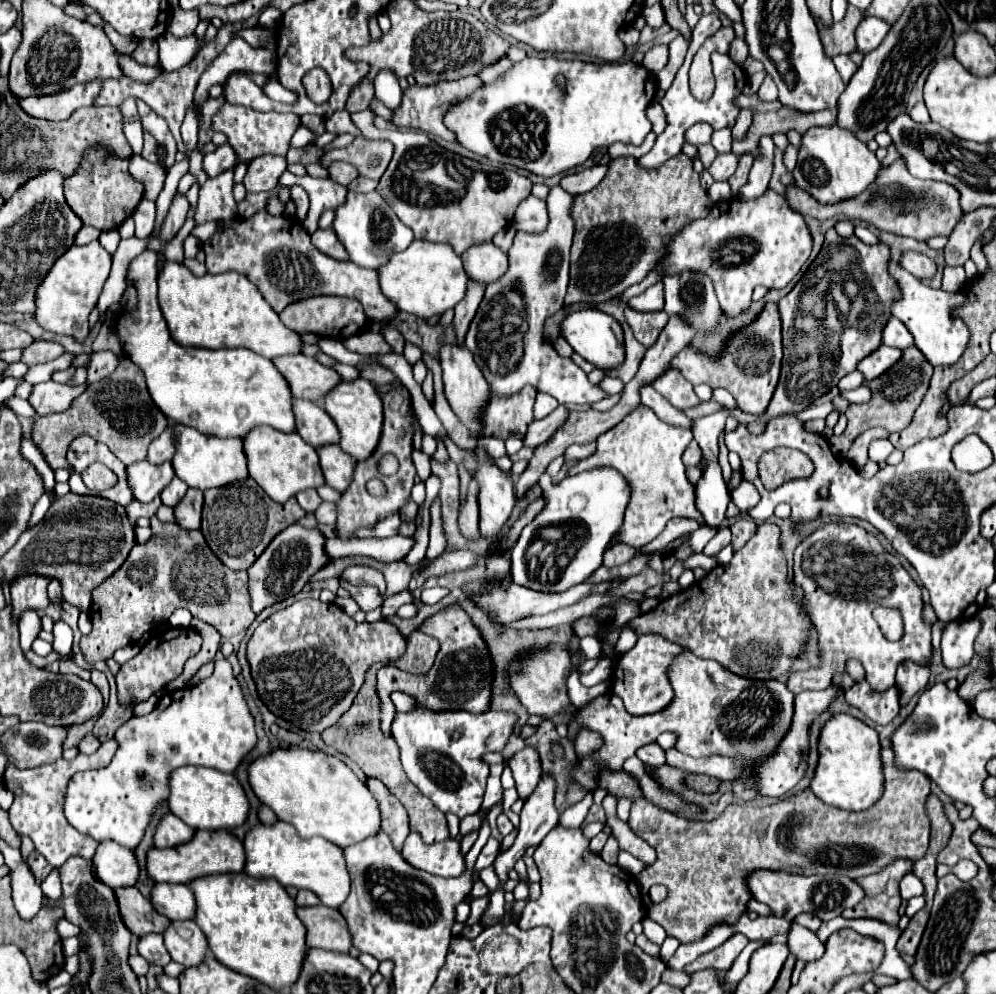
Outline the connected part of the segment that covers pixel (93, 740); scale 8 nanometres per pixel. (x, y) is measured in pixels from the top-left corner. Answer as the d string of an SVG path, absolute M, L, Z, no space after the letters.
M86 734L86 736L80 740L78 750L80 750L80 752L84 752L84 754L90 754L90 752L96 752L96 750L98 750L98 746L100 746L98 738L96 738L94 734Z

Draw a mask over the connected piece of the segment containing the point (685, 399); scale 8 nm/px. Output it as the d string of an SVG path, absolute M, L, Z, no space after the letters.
M668 368L662 376L658 376L654 382L652 382L654 390L660 392L666 400L670 400L672 406L676 406L678 410L682 408L690 408L690 406L698 406L700 400L696 398L694 394L694 388L688 380L684 380L684 376L674 370L674 368Z

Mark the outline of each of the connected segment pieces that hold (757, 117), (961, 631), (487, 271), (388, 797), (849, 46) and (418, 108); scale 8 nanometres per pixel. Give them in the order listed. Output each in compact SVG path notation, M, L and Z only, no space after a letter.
M782 106L778 112L758 112L754 114L752 126L748 128L746 136L742 140L732 140L732 152L736 156L754 152L758 138L764 134L788 132L790 128L802 134L812 126L832 126L836 124L836 114L838 114L838 106L820 112L798 112L788 106Z
M954 620L948 624L942 636L942 659L948 669L961 668L970 663L978 630L980 622L976 620Z
M494 242L472 244L460 258L468 278L478 280L482 284L490 284L498 276L502 276L508 264L506 254Z
M368 780L368 790L380 804L382 814L382 832L386 832L394 844L394 848L400 852L406 836L410 834L408 828L408 814L404 806L388 792L388 788L378 780Z
M849 4L842 22L830 24L830 26L824 26L820 20L816 22L826 56L834 58L838 54L850 54L850 52L854 52L854 42L856 42L854 40L854 32L856 32L856 28L858 28L858 24L860 24L860 20L862 19L862 12Z
M466 76L460 80L444 80L438 84L430 84L430 86L408 86L402 94L402 102L400 106L392 112L392 124L394 126L408 126L408 128L416 128L416 130L424 130L428 134L440 136L444 140L456 142L454 136L450 136L450 130L446 130L446 126L442 124L442 108L448 108L450 104L454 104L454 100L458 100L458 96L466 96L466 92L472 92L474 88L480 88L482 82L478 76Z

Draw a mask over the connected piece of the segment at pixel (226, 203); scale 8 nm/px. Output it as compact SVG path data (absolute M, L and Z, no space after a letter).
M226 170L212 180L206 180L200 186L200 200L196 208L196 222L220 220L220 218L234 218L236 216L236 202L232 196L234 186L234 170Z

